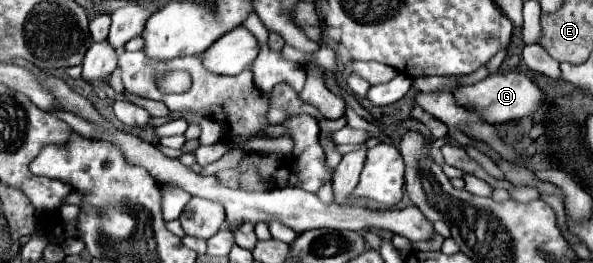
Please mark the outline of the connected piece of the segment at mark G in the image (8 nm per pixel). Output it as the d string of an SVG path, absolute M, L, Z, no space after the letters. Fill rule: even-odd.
M509 70L505 74L497 72L471 86L457 86L453 90L453 96L455 96L457 106L475 112L483 122L489 122L489 124L525 118L525 116L533 114L541 106L541 100L543 100L541 90L531 82L531 78L527 74L523 74L519 70Z

